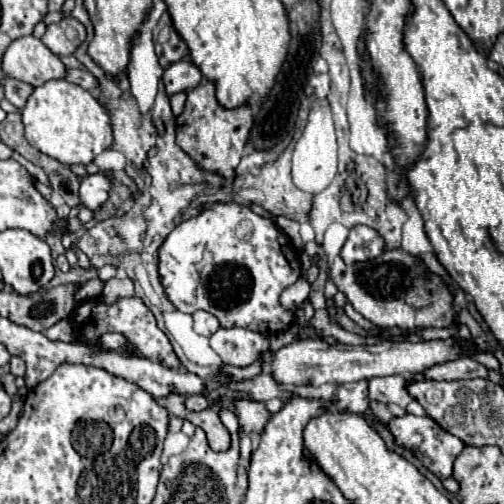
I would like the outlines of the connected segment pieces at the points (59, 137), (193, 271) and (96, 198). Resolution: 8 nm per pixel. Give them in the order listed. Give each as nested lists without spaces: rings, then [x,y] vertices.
[[[66,79],[48,81],[34,89],[22,109],[26,141],[38,151],[66,165],[88,165],[104,149],[112,147],[112,123],[104,105],[86,89]]]
[[[214,203],[200,215],[182,221],[158,249],[158,275],[166,297],[182,313],[204,309],[218,317],[222,327],[244,327],[262,335],[274,335],[294,323],[294,311],[280,305],[280,293],[300,277],[296,251],[274,221],[252,213],[246,205]]]
[[[96,173],[96,175],[90,175],[90,177],[82,179],[82,185],[80,185],[82,205],[92,209],[92,211],[98,209],[108,199],[110,187],[112,187],[110,179],[102,173]]]

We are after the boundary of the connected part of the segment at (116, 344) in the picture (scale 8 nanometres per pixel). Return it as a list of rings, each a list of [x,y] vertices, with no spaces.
[[[106,333],[106,335],[102,335],[102,341],[104,341],[106,349],[124,351],[124,345],[126,345],[126,339],[122,335],[118,335],[118,333]]]

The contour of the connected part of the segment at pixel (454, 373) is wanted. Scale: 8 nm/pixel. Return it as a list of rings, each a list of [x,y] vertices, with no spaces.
[[[462,357],[462,359],[450,361],[450,363],[434,365],[434,367],[426,369],[424,375],[434,381],[458,381],[458,379],[476,379],[476,377],[486,379],[488,367],[484,367],[482,363],[478,363],[470,357]]]

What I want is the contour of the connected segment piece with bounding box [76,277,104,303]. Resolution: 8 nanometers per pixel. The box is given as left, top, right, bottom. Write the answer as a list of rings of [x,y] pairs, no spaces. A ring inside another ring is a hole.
[[[96,277],[96,279],[90,279],[90,281],[76,293],[76,301],[80,303],[80,301],[84,301],[84,299],[92,299],[92,297],[100,295],[102,287],[104,287],[104,281],[100,281],[98,277]]]

